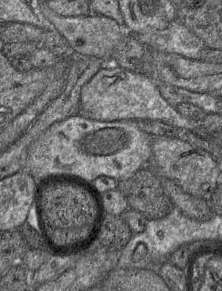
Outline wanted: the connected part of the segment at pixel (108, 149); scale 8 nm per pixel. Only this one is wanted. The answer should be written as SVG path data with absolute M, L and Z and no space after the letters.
M77 113L55 122L33 141L28 149L23 170L27 171L39 186L59 178L78 178L93 183L99 176L108 176L120 181L144 167L151 166L152 142L153 137L142 129L140 122L98 121Z

